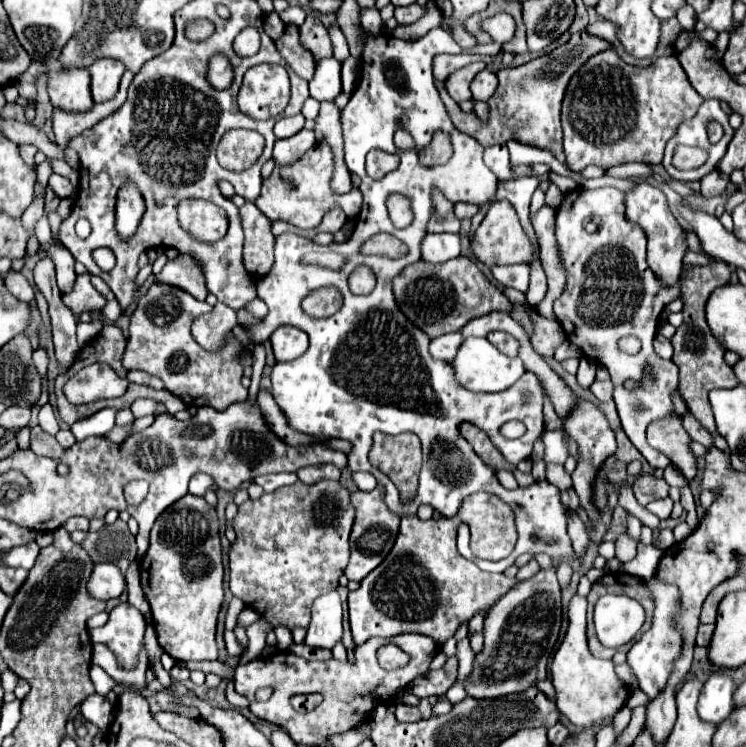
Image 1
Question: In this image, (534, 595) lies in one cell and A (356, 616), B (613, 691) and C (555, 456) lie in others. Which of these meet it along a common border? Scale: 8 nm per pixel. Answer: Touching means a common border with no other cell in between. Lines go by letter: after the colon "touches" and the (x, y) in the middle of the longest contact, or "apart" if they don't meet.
A: touches (500, 597)
B: touches (548, 665)
C: apart

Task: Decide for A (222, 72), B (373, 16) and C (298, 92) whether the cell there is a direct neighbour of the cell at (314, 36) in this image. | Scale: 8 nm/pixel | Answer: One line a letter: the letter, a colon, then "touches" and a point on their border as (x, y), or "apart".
A: apart
B: apart
C: apart

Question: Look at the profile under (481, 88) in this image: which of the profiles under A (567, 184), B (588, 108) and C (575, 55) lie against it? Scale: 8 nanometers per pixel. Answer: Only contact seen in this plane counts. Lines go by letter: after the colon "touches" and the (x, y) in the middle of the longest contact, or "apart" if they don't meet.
A: apart
B: apart
C: touches (497, 80)

